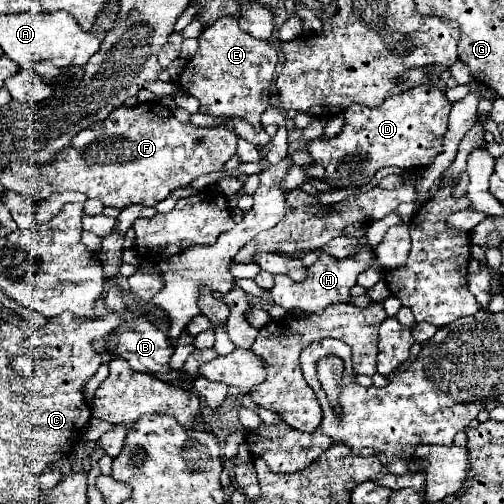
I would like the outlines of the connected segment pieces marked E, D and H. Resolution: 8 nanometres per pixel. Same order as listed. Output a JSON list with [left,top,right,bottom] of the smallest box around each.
[[180,18,278,124],[302,86,450,188],[270,250,378,314]]

